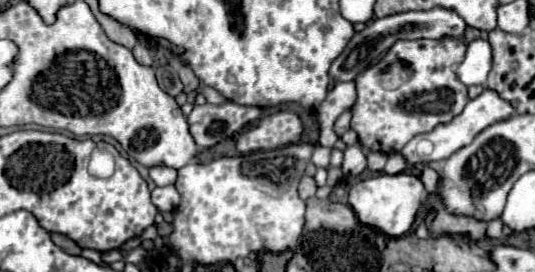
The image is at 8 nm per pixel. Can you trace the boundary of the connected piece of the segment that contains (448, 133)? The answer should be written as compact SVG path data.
M485 88L477 98L469 100L469 102L465 104L463 112L461 112L457 118L453 118L453 120L447 122L447 124L435 126L435 128L433 128L431 132L427 132L427 134L415 136L415 138L401 150L401 154L405 156L405 160L407 160L409 164L445 160L445 158L449 158L453 152L457 152L459 148L471 144L473 138L475 138L481 130L485 130L487 126L491 126L491 124L495 124L495 122L499 122L499 120L509 118L513 112L515 112L515 110L513 110L513 106L511 106L509 102L505 102L495 90Z

